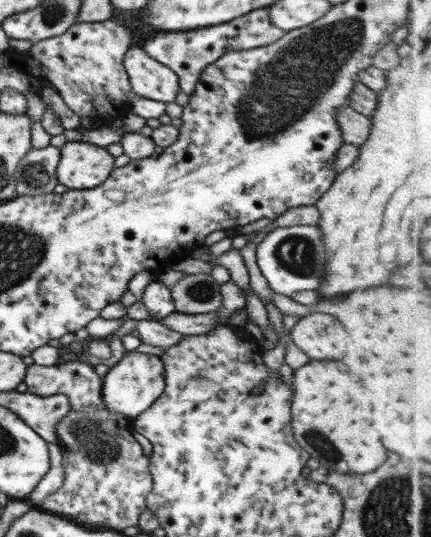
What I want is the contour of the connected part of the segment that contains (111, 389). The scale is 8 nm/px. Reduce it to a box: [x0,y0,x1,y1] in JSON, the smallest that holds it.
[101,351,164,421]

